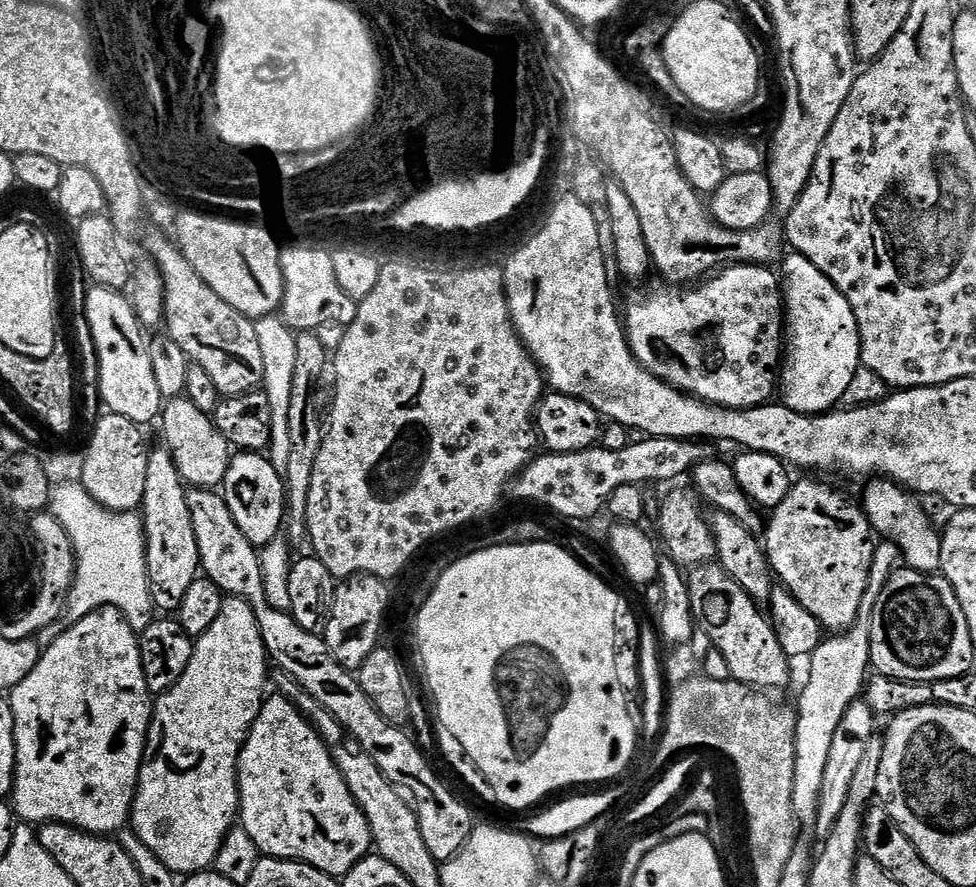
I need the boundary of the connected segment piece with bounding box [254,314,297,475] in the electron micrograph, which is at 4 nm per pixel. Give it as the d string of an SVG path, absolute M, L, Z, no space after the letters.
M264 316L254 322L255 333L258 334L258 346L262 351L263 385L271 410L271 442L268 457L277 473L286 472L287 460L290 458L289 408L293 394L293 376L296 362L296 337L281 317Z

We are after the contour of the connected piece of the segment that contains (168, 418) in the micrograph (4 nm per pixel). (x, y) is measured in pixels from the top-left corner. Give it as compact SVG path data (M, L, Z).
M181 398L169 400L163 405L158 417L159 424L161 430L164 431L163 447L170 450L170 454L174 458L174 466L178 466L178 474L184 479L185 485L192 488L219 489L226 478L228 463L232 461L234 452L226 442L226 438L222 438L215 419L209 413L198 410L198 406L194 406L194 402L190 402L187 398Z

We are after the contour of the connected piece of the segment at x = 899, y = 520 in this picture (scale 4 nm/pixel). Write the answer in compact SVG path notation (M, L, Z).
M876 478L869 484L872 485L864 492L862 507L873 533L895 544L903 563L915 572L939 573L941 533L932 525L931 518L920 509L921 501L911 491L887 478Z

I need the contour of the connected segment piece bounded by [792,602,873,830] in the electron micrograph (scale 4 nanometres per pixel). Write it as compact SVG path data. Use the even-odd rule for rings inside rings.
M865 602L851 628L824 638L812 652L808 664L808 681L800 692L800 701L794 704L796 714L796 757L794 758L794 794L792 809L801 829L815 829L816 815L822 794L822 778L826 770L826 758L830 758L830 742L834 742L834 730L842 720L849 705L861 697L870 675L870 626L871 603Z

